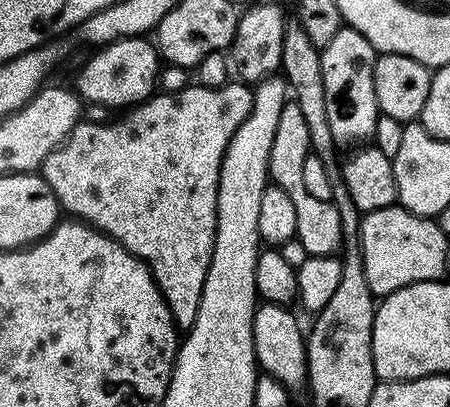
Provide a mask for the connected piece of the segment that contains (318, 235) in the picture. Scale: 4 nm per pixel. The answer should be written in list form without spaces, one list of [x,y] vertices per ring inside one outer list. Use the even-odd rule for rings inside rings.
[[[286,102],[283,106],[283,114],[279,114],[279,126],[275,129],[275,140],[271,142],[271,158],[269,159],[269,179],[276,187],[283,189],[287,198],[295,205],[295,226],[297,227],[296,240],[303,242],[303,250],[307,250],[310,256],[332,256],[342,247],[345,231],[341,225],[339,210],[328,200],[315,198],[306,189],[303,182],[303,162],[311,154],[309,147],[309,131],[307,130],[307,118],[303,118],[303,110],[295,102]]]

